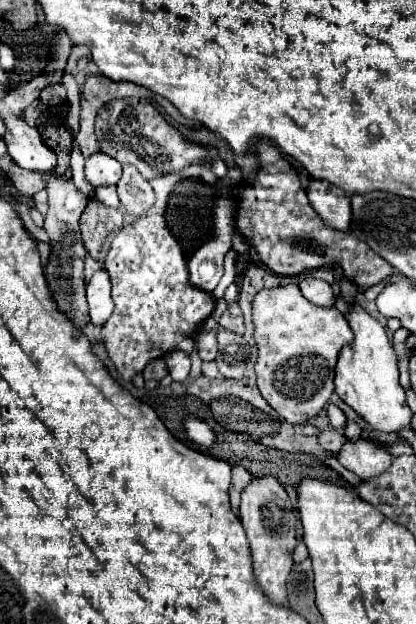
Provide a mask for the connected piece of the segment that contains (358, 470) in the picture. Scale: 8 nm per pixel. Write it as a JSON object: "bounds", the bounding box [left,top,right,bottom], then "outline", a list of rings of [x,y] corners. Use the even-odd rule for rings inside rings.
{"bounds":[337,439,393,481],"outline":[[[359,439],[355,443],[349,441],[339,451],[337,459],[343,467],[347,467],[355,475],[359,475],[363,481],[383,475],[385,471],[389,471],[391,463],[393,463],[393,455],[383,445],[365,441],[365,439]]]}

